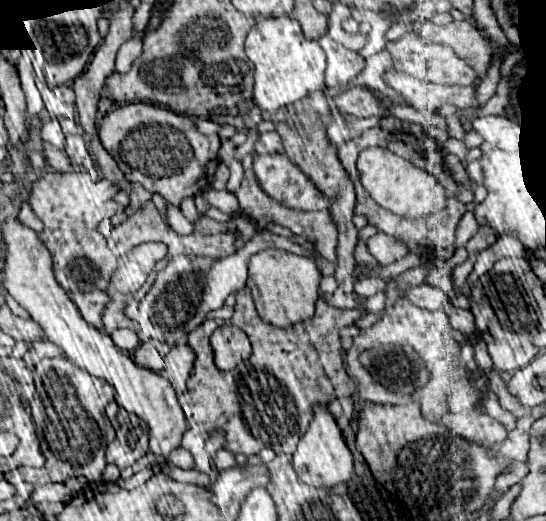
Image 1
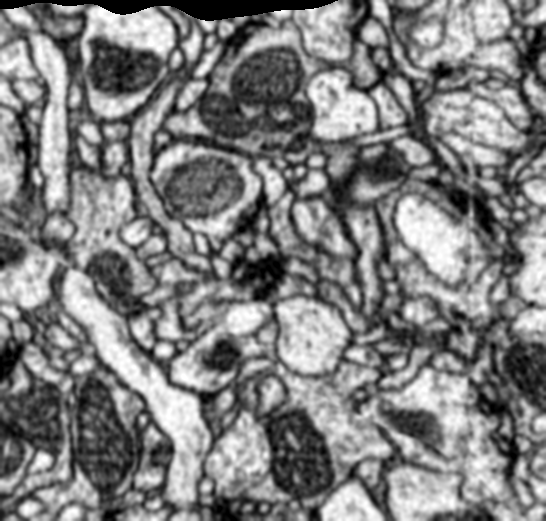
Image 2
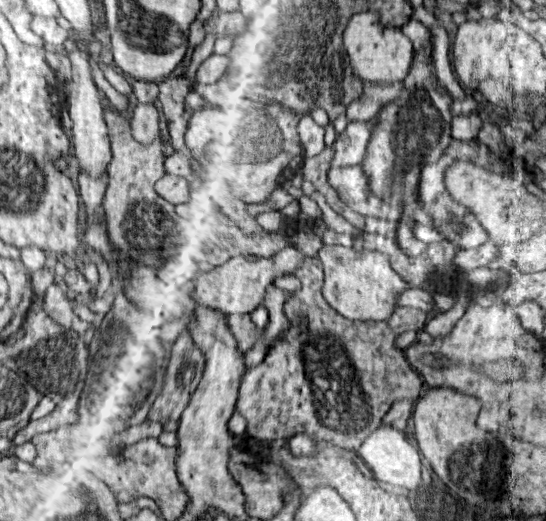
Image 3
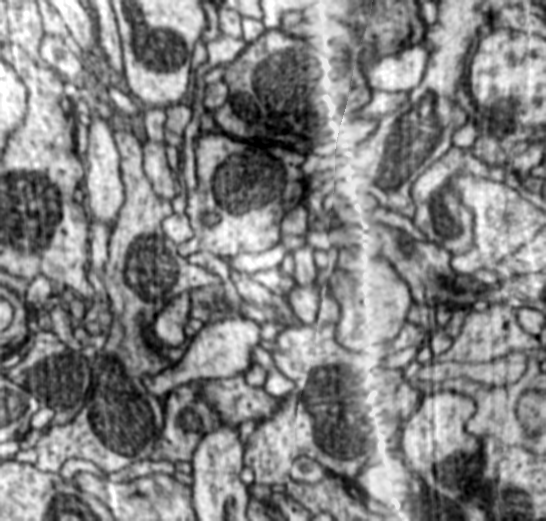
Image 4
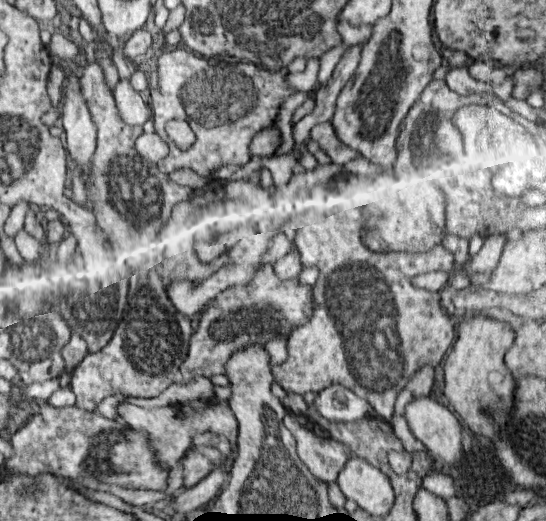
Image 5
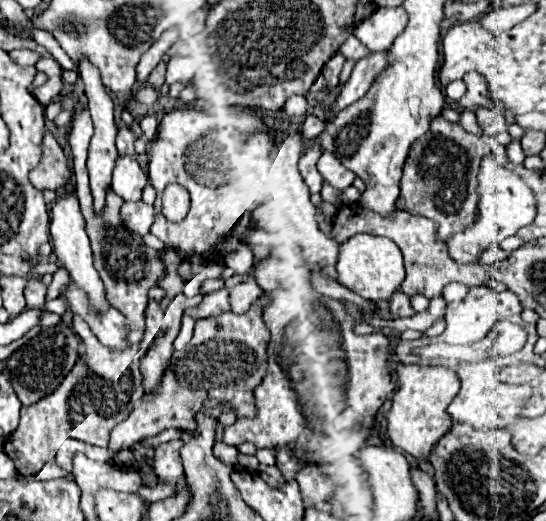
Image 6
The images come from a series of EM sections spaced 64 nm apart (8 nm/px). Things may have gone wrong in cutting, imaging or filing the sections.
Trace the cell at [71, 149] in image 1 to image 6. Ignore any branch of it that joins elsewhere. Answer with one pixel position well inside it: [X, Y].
[128, 181]

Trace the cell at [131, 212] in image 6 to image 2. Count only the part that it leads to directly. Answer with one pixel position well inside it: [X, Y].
[137, 232]

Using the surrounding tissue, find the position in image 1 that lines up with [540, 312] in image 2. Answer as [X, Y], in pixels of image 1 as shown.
[512, 239]

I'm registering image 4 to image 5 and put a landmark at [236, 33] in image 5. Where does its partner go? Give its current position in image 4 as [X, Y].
[273, 119]

